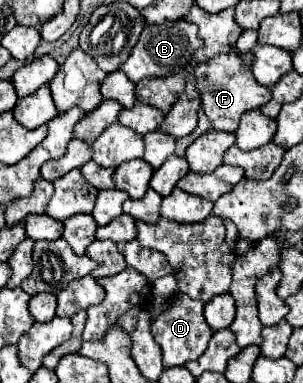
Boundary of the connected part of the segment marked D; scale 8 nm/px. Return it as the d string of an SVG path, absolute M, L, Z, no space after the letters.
M176 293L172 297L172 305L168 311L164 311L154 323L152 323L152 335L156 339L156 343L160 345L162 349L162 357L164 357L164 367L176 367L176 365L186 365L188 361L196 361L210 337L212 337L212 329L208 327L206 319L204 319L204 303L202 301L196 301L184 293Z

